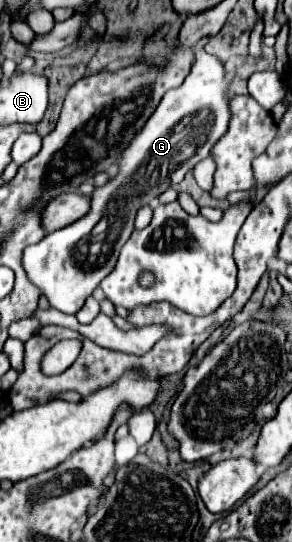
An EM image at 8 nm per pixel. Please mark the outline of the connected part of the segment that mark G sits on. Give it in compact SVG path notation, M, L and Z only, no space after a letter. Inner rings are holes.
M198 42L196 60L184 84L164 94L156 112L124 150L118 174L90 194L88 214L74 224L46 234L42 242L24 250L28 278L42 290L52 308L64 314L76 314L96 286L114 270L120 248L134 232L136 212L166 192L172 186L172 176L174 184L182 182L188 170L210 156L212 146L224 136L224 130L228 130L230 110L226 90L230 78L232 74L224 70L224 64L216 56L206 54L204 44ZM100 220L106 220L106 232L90 236ZM84 238L88 238L88 246L84 250L74 250Z

